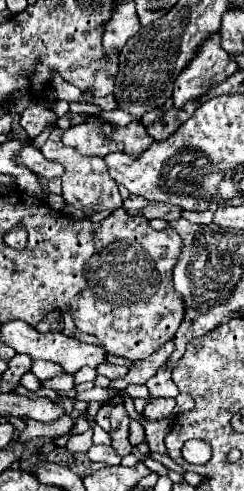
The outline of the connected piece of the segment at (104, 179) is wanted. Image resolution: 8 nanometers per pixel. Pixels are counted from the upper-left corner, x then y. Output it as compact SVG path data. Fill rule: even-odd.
M54 127L50 131L50 137L40 151L44 157L46 157L46 153L52 153L52 161L62 163L66 167L66 171L62 175L62 197L72 207L84 211L86 215L94 215L98 211L112 211L112 209L118 209L122 205L118 185L114 183L114 179L110 179L104 159L96 157L96 155L90 155L90 157L80 155L78 151L74 151L74 147L66 147L62 143L62 129L60 127Z

